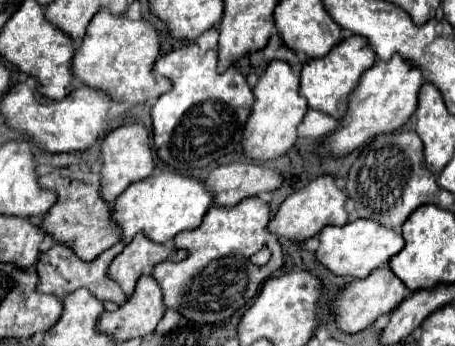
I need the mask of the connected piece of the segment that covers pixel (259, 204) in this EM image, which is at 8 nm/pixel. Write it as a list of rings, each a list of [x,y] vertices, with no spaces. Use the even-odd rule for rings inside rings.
[[[249,197],[233,207],[213,205],[197,229],[183,231],[175,237],[175,247],[189,249],[189,257],[179,263],[163,261],[153,269],[153,275],[163,289],[165,305],[181,311],[189,321],[217,323],[229,319],[237,309],[249,303],[261,283],[283,267],[281,243],[267,229],[267,223],[269,205],[259,197]],[[261,247],[271,249],[273,255],[269,263],[263,267],[245,263]]]

